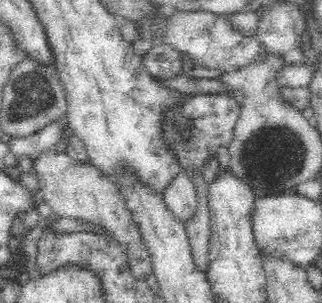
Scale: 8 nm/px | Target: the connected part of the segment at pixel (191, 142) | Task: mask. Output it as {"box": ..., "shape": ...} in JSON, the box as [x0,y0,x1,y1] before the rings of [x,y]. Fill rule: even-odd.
{"box":[163,94,240,175],"shape":[[[195,94],[185,105],[171,109],[163,130],[166,131],[165,138],[170,139],[171,146],[175,147],[182,171],[187,171],[188,175],[188,169],[193,166],[203,169],[205,161],[215,155],[221,145],[227,146],[239,114],[240,105],[233,95]]]}

